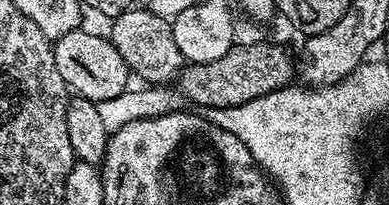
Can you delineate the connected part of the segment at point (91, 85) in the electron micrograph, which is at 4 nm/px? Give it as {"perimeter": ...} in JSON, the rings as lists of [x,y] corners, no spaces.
{"perimeter":[[[79,30],[69,32],[53,41],[56,70],[60,70],[60,78],[64,78],[67,89],[74,96],[83,96],[95,102],[104,98],[116,98],[127,91],[132,73],[124,58],[120,58],[120,50],[105,35],[97,36],[94,32]]]}

